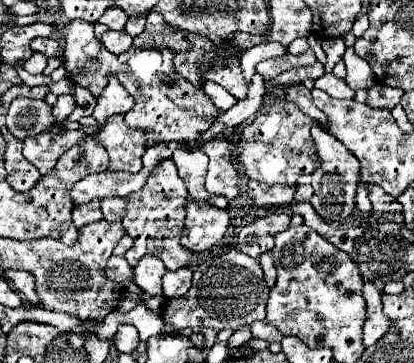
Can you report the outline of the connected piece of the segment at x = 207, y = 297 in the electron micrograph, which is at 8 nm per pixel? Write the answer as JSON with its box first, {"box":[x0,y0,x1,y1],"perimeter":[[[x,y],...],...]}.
{"box":[161,249,269,329],"perimeter":[[[231,249],[215,259],[209,259],[197,267],[193,273],[193,285],[185,297],[171,299],[165,303],[161,315],[163,321],[177,329],[193,329],[193,327],[211,327],[211,329],[241,329],[243,325],[251,325],[257,319],[265,319],[269,287],[263,279],[263,271],[259,259],[241,253],[239,249]]]}

